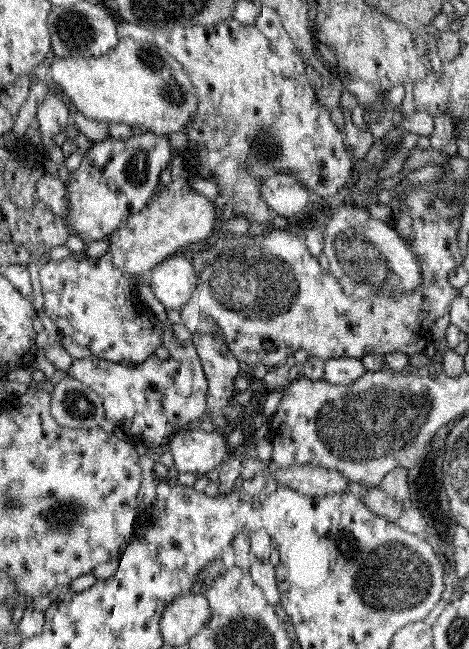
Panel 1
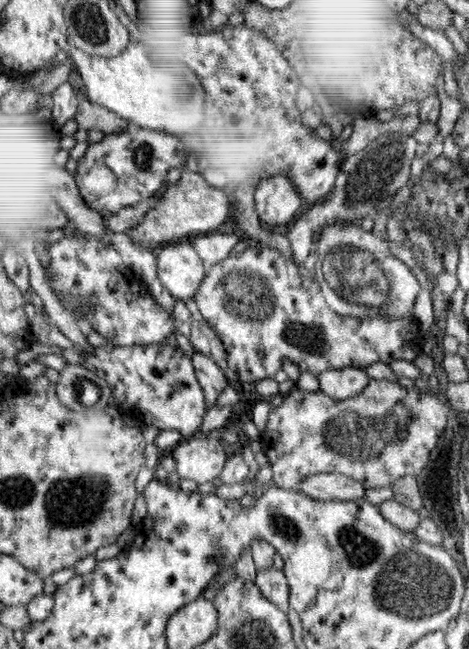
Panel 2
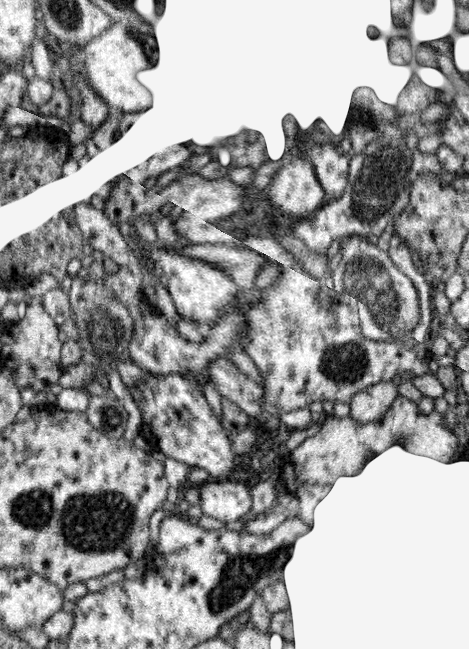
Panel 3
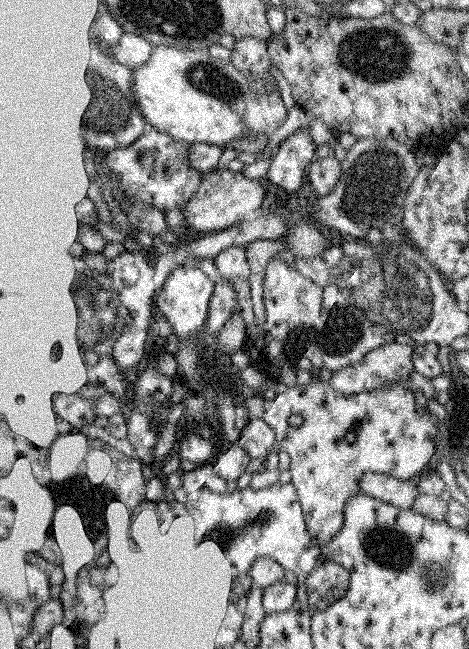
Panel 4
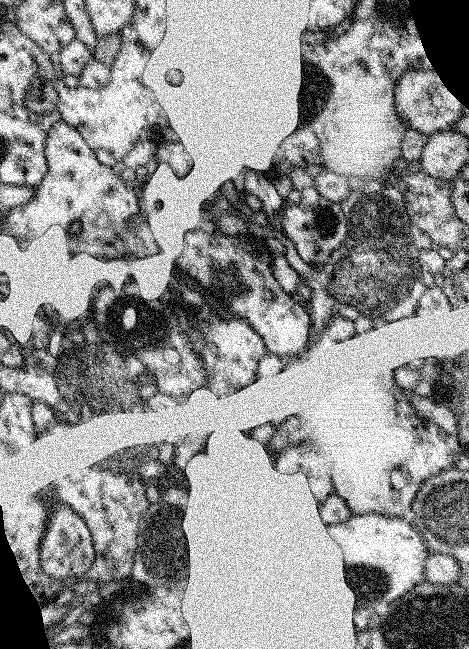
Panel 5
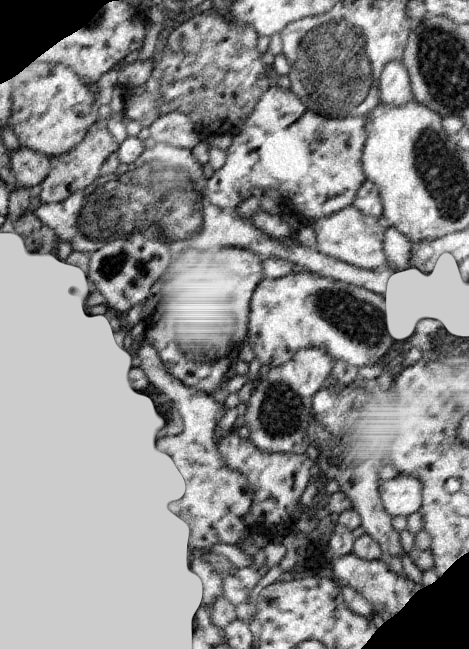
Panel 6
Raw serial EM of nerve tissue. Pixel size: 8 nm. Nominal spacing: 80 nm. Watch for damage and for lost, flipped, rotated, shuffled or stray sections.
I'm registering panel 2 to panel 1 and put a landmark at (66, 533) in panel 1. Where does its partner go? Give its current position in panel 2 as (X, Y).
(69, 519)

